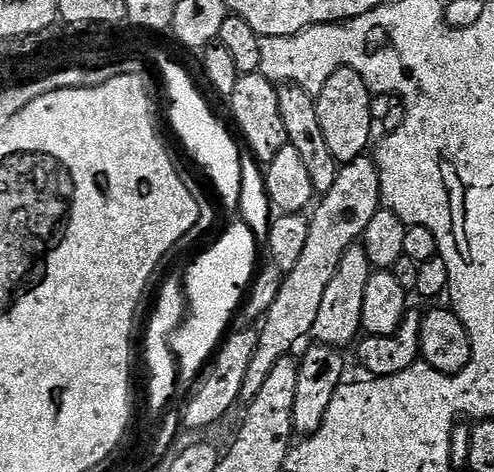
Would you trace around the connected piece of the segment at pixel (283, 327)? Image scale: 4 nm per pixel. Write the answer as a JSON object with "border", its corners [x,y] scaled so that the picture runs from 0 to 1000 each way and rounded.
{"border":[[[753,328],[729,331],[684,354],[678,394],[670,394],[670,403],[656,407],[640,426],[626,458],[626,494],[613,519],[613,540],[597,572],[575,578],[565,623],[549,657],[540,657],[534,678],[526,680],[516,750],[508,756],[500,801],[492,801],[490,850],[502,852],[516,835],[524,835],[549,792],[549,775],[557,775],[565,758],[587,752],[595,744],[591,737],[615,712],[623,714],[632,706],[654,623],[670,589],[678,589],[678,572],[686,555],[694,555],[694,538],[702,538],[711,519],[737,502],[743,479],[751,479],[751,462],[759,462],[773,439],[767,360]]]}

